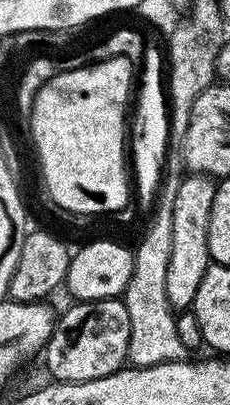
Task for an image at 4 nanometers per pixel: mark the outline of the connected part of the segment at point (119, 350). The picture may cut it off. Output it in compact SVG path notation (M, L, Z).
M121 298L97 299L73 305L57 316L54 332L44 348L49 378L59 383L83 383L108 377L127 366L130 326L125 302Z

